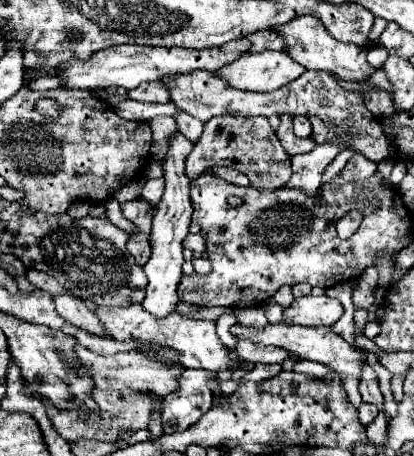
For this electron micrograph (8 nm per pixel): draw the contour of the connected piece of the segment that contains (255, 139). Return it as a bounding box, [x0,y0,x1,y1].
[186,115,290,189]

